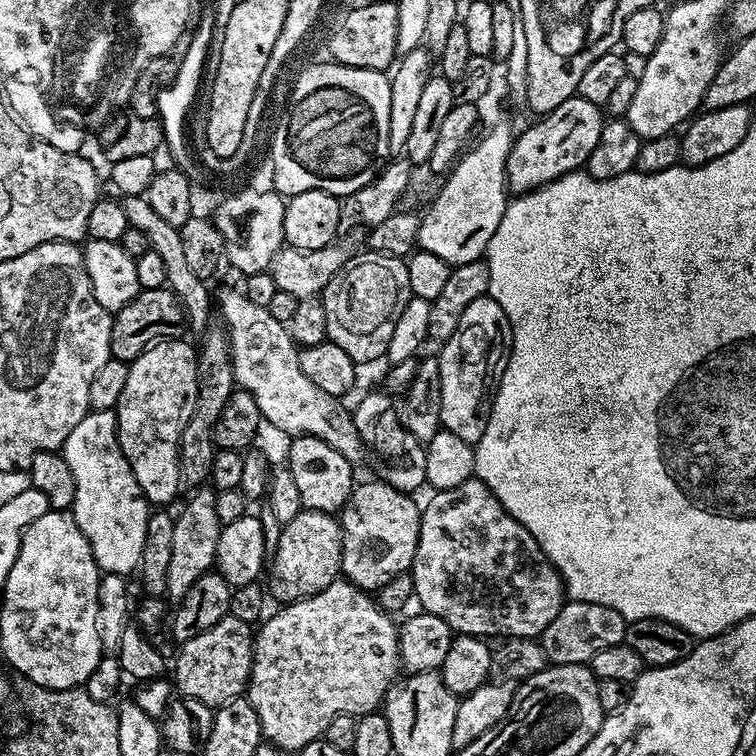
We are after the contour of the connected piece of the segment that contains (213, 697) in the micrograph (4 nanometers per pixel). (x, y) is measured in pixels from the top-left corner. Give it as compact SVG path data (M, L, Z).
M226 615L222 622L210 626L198 638L190 638L179 645L180 653L176 656L176 678L174 688L181 697L189 696L198 702L206 702L206 706L218 709L226 702L241 699L248 687L248 679L252 673L252 646L254 643L253 625L242 622L242 618Z

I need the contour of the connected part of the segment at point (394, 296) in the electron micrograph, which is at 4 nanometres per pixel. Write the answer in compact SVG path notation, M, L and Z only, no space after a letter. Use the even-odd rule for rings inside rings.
M371 250L357 255L337 276L330 278L330 282L324 287L322 299L326 306L328 340L342 346L342 350L346 350L346 354L350 354L350 358L358 366L364 366L371 360L383 361L388 354L390 338L394 335L394 326L397 325L402 310L406 310L406 302L412 297L408 266L401 257Z

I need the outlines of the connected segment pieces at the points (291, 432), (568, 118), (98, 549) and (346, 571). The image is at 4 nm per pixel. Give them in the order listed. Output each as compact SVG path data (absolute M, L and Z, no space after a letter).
M239 287L224 288L220 292L220 316L224 319L222 324L228 334L228 348L232 352L232 369L234 370L234 378L236 379L237 385L239 385L243 391L249 392L249 394L254 398L254 402L258 402L258 410L260 411L260 415L265 425L273 424L278 431L285 432L285 434L288 435L288 438L295 438L298 436L320 436L322 442L334 446L334 450L338 450L338 454L342 454L342 458L349 460L353 466L359 465L359 460L362 459L363 456L366 456L366 449L362 442L362 438L360 437L358 426L352 417L349 405L344 405L345 401L339 396L326 394L326 390L321 390L319 386L314 386L314 382L310 382L310 378L306 378L306 374L302 374L302 366L300 365L300 348L292 341L292 333L286 327L285 321L283 324L283 322L272 313L272 311L273 309L271 307L263 308L262 306L254 306L254 302L250 302L248 295L246 295L246 293L244 293Z
M575 95L566 98L558 110L547 112L535 122L537 124L530 125L521 136L519 133L513 139L510 158L506 158L509 193L533 192L535 188L541 188L568 172L581 171L587 165L590 154L594 154L598 138L602 138L606 116L601 105L586 102L586 98Z
M89 410L82 422L70 430L62 454L74 474L74 502L70 511L74 522L78 522L78 530L86 534L101 573L113 572L123 577L128 572L135 573L140 567L142 546L146 546L150 505L138 486L138 478L134 478L134 470L130 470L130 462L126 462L126 454L122 454L115 411Z
M383 479L368 480L365 484L357 483L338 513L342 530L342 562L340 570L343 579L349 580L364 592L375 593L390 578L403 576L411 569L414 554L418 550L418 534L420 533L421 505L415 504L413 497L406 492L399 492L394 486L385 484Z

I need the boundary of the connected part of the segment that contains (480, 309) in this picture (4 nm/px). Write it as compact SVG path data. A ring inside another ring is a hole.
M489 295L474 298L462 313L458 330L454 330L449 340L443 341L441 348L444 348L438 353L442 378L441 429L458 434L458 438L475 446L482 434L486 434L490 386L497 383L497 370L507 366L512 353L512 331L506 310L502 310L502 306L498 306Z

